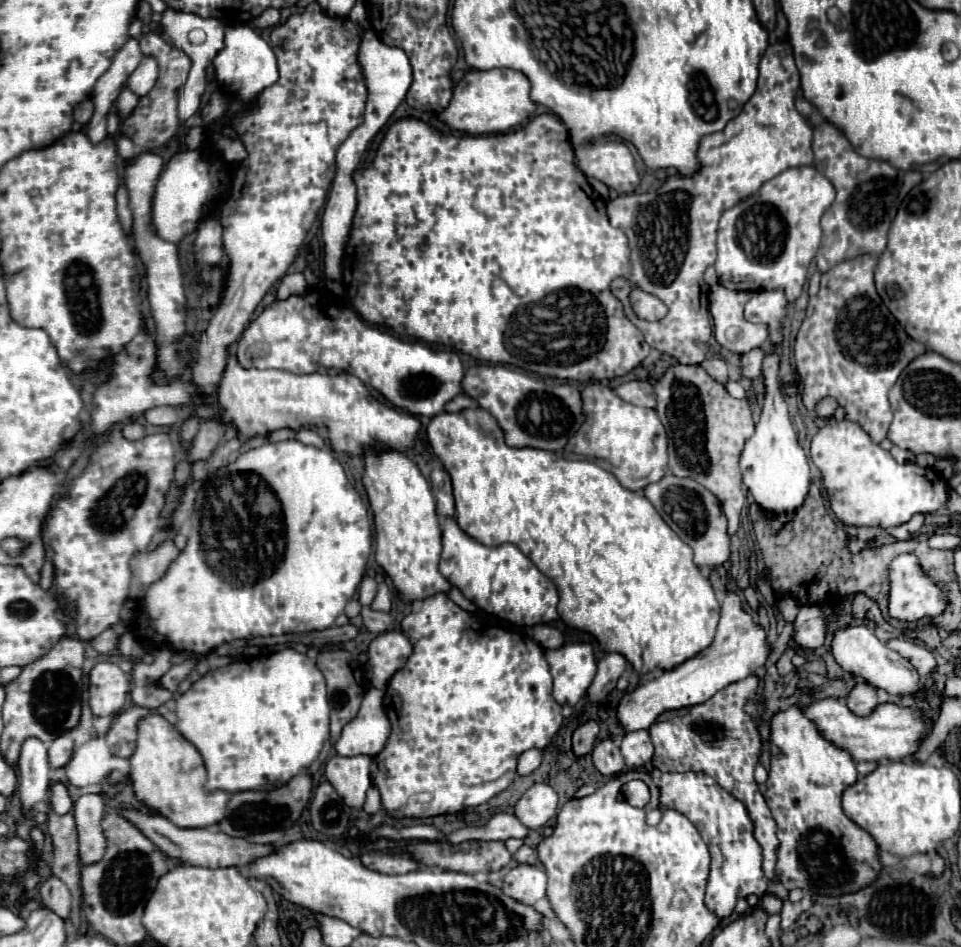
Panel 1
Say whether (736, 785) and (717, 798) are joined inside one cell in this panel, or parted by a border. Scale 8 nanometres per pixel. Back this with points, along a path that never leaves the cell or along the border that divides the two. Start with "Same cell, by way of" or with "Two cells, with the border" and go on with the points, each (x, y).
Two cells, with the border (655, 768), (669, 773), (689, 771), (705, 773), (705, 775), (713, 777), (727, 793), (742, 801), (753, 824), (754, 838), (762, 849), (762, 864)

